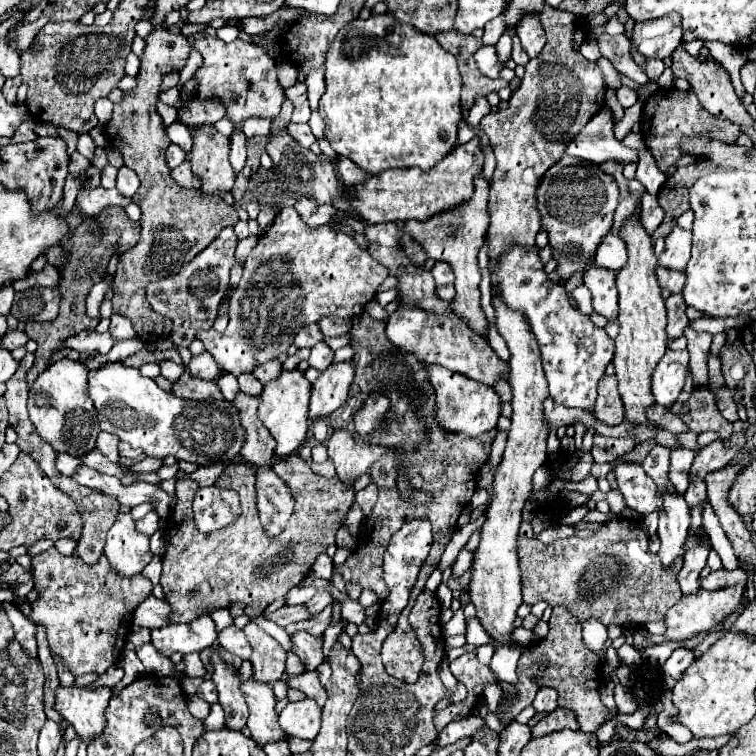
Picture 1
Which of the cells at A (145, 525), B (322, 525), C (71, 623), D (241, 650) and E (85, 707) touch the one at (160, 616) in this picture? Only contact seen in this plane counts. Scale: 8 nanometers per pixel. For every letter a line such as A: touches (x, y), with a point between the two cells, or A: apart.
A: apart
B: touches (169, 609)
C: touches (136, 608)
D: apart
E: apart

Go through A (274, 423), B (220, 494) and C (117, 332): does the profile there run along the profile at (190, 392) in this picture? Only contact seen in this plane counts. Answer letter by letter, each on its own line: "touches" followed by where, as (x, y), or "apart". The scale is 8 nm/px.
A: apart
B: apart
C: apart

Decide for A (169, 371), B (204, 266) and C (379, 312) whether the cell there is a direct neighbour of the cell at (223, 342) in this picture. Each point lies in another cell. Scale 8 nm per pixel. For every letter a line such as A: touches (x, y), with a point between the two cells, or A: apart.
A: apart
B: touches (202, 329)
C: touches (368, 302)

